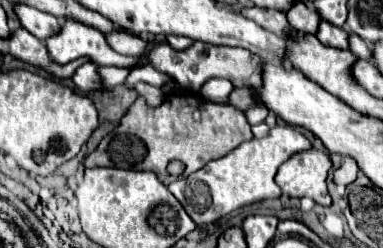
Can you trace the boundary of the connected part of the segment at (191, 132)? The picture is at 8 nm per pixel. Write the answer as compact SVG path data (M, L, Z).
M174 92L160 106L152 108L140 96L128 108L120 124L106 134L94 152L88 154L84 168L116 166L128 170L148 170L166 182L166 166L170 160L184 162L184 176L188 176L206 162L222 158L250 138L252 130L244 110L238 110L232 104L216 104L204 100L202 96L192 96L190 92Z

